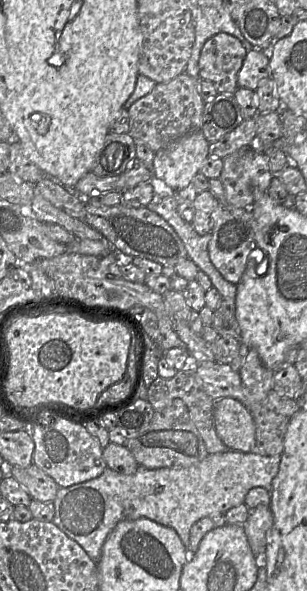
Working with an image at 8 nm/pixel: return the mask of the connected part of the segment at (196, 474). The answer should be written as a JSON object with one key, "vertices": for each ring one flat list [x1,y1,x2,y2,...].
{"vertices":[[225,451,209,454,202,461,189,467,147,469,138,467,132,475,123,475,106,468,94,479,75,484,66,488,59,488,53,501,55,514,52,520,62,532,77,542,97,563,102,547,116,525,121,521,131,521,147,518,163,526,174,529,182,543,188,549,192,526,204,517,221,514,229,509,244,504,247,493,255,487,271,491,272,481,279,471,281,455,261,456,253,452]]}

